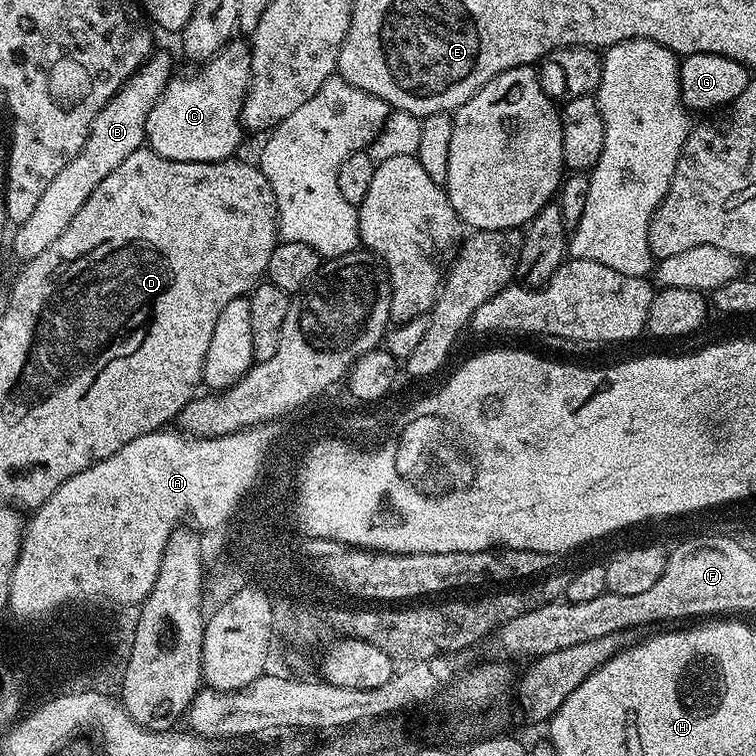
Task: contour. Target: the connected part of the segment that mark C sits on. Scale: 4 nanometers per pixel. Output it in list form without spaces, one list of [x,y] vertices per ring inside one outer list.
[[[240,38],[233,39],[211,60],[193,68],[193,72],[173,75],[158,102],[154,102],[150,118],[146,118],[147,147],[174,162],[231,160],[239,153],[236,151],[240,139],[246,136],[240,115],[248,93],[248,73],[252,70],[249,45]]]

